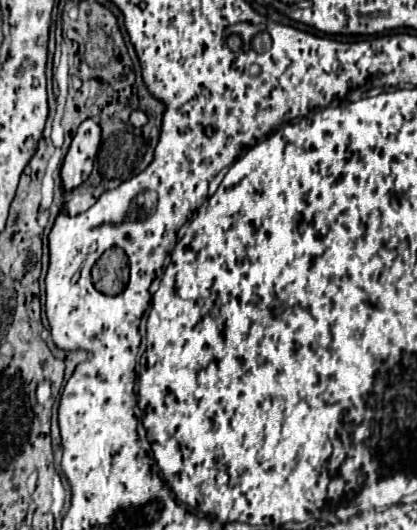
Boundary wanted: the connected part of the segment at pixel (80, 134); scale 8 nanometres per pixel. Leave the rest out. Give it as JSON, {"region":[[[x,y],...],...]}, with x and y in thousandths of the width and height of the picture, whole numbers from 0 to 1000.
{"region":[[[211,223],[187,238],[149,309],[144,336],[153,358],[173,362],[216,332],[235,292],[235,275],[240,275],[240,238],[221,223]]]}

